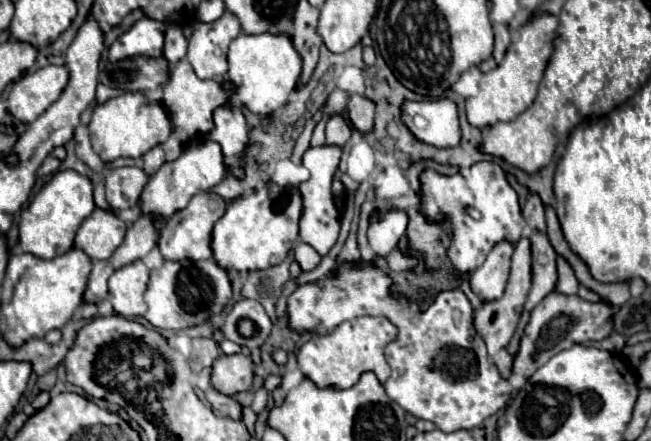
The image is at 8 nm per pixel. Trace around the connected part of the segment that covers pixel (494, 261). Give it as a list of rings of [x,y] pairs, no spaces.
[[[508,240],[498,242],[486,262],[470,274],[470,284],[472,290],[482,298],[482,300],[496,300],[502,296],[510,272],[510,258],[514,252],[514,244]]]

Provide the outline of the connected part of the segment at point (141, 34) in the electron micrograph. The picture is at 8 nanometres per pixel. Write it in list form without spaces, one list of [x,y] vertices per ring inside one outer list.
[[[140,18],[126,34],[118,36],[110,46],[108,60],[116,62],[128,56],[160,58],[164,46],[164,22],[152,22],[152,18]]]

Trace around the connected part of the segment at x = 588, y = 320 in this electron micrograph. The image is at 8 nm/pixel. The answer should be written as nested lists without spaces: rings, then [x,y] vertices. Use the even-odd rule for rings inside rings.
[[[548,294],[530,314],[530,322],[524,330],[524,342],[522,348],[530,350],[530,364],[534,368],[544,366],[554,354],[572,348],[574,344],[586,344],[590,340],[604,340],[612,332],[612,314],[616,312],[616,306],[610,306],[606,302],[590,304],[586,300],[580,300],[578,296],[564,296],[564,294]]]

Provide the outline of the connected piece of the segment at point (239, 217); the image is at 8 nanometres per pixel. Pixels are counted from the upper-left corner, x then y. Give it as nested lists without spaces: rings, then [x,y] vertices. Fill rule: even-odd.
[[[266,184],[250,198],[236,198],[228,204],[226,214],[214,224],[212,232],[212,254],[220,268],[228,272],[252,272],[266,270],[268,266],[280,264],[292,244],[298,240],[298,218],[302,212],[302,198],[296,188],[278,188]]]

